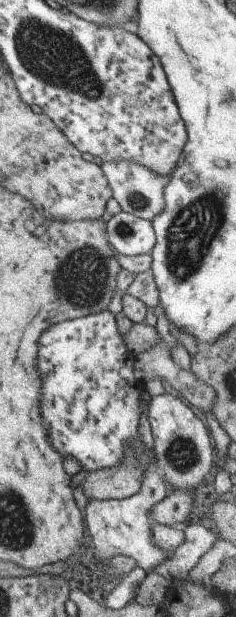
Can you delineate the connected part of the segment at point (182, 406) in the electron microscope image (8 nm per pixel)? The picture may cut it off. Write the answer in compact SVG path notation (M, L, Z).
M168 390L167 393L152 396L148 405L148 419L153 433L153 451L156 457L156 466L159 467L160 474L165 475L169 483L174 485L174 490L183 490L188 488L195 489L202 483L206 473L212 467L214 461L214 444L210 441L211 434L202 418L195 416L194 412L188 408L188 403L181 399L180 395Z

